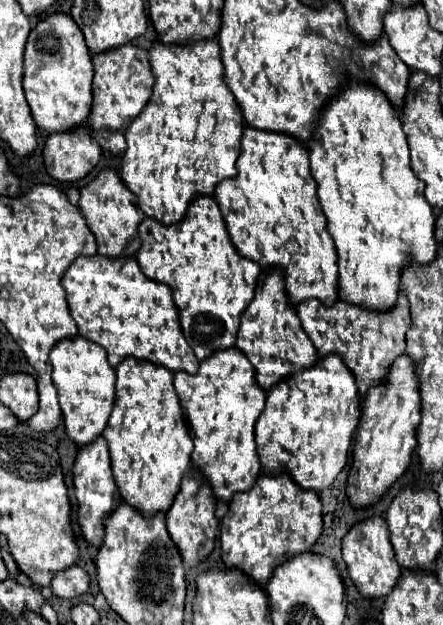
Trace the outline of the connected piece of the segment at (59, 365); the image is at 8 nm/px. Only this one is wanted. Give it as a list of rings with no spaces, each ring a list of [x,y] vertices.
[[[80,335],[58,341],[58,345],[54,345],[54,349],[50,351],[50,363],[52,381],[58,391],[66,433],[78,445],[86,445],[104,431],[112,413],[116,385],[114,369],[106,361],[106,351],[100,345],[94,345],[92,341],[82,339]]]

